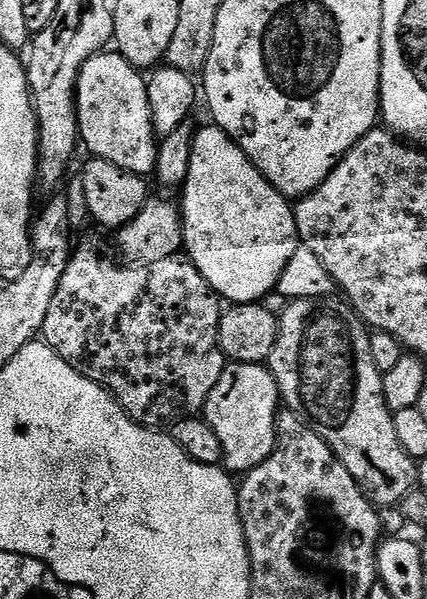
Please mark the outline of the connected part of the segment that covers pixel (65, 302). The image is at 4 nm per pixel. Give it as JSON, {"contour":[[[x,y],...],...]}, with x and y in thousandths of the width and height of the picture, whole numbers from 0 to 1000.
{"contour":[[[199,404],[183,417],[178,412],[164,422],[157,454],[148,454],[148,467],[138,467],[138,481],[129,481],[119,516],[110,519],[110,534],[96,549],[105,576],[124,583],[148,601],[157,601],[157,608],[166,608],[194,628],[244,644],[262,658],[265,666],[293,683],[295,691],[328,711],[396,715],[426,698],[468,693],[478,686],[485,661],[494,661],[494,648],[504,648],[504,641],[513,641],[513,628],[522,628],[532,609],[527,589],[513,583],[508,574],[513,541],[522,523],[520,499],[494,482],[480,462],[466,454],[466,447],[457,447],[457,441],[445,437],[440,429],[393,431],[342,444],[307,444],[286,441],[281,436],[274,437],[262,437],[237,419],[237,411],[227,404]]]}

